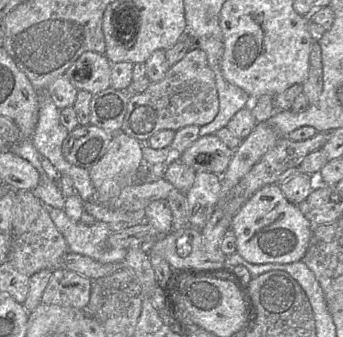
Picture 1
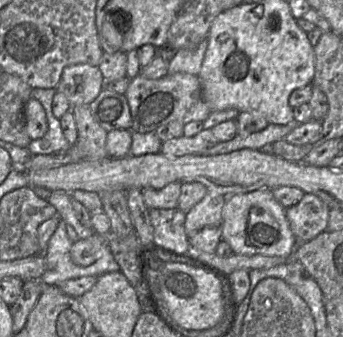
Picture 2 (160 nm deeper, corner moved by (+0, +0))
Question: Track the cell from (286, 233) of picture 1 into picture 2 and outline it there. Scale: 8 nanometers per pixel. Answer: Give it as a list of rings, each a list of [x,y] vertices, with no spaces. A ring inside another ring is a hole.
[[[268,188],[227,197],[222,208],[221,230],[221,239],[230,245],[234,254],[292,257],[296,248],[285,208]]]

